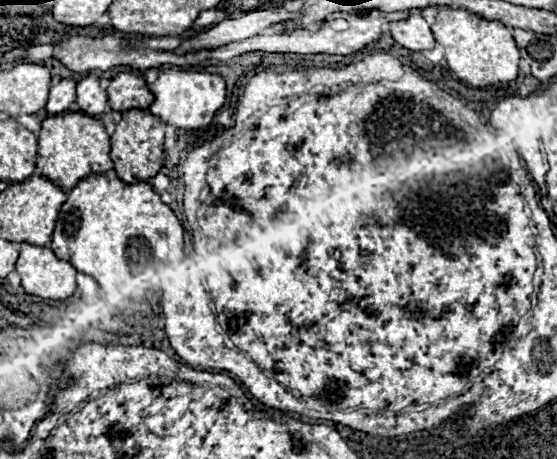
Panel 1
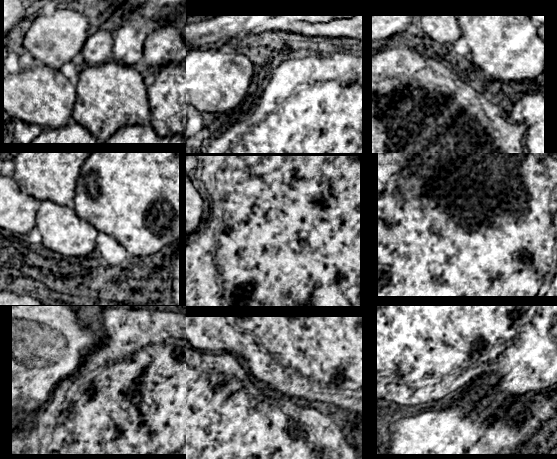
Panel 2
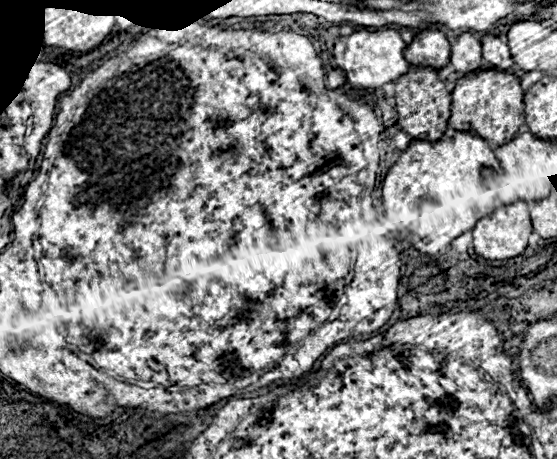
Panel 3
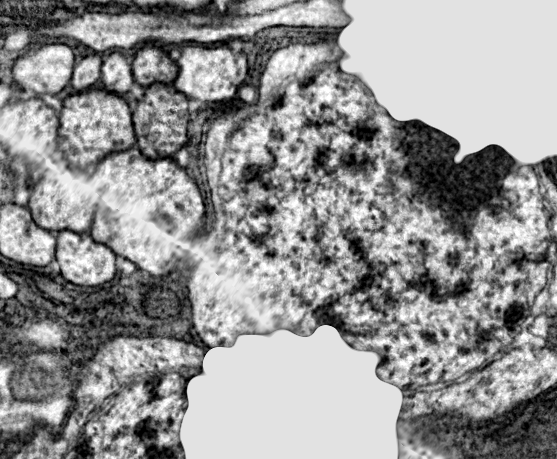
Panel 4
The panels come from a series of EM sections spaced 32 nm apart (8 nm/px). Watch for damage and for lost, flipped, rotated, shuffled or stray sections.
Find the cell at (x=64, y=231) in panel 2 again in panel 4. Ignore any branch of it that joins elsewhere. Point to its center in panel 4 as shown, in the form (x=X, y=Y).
(x=84, y=263)

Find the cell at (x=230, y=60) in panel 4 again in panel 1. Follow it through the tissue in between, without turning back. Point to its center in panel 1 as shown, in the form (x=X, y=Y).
(x=188, y=99)

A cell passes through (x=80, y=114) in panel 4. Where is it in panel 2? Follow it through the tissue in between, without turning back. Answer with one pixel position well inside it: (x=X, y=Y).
(x=111, y=97)

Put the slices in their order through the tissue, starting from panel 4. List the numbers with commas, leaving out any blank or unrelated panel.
4, 3, 1, 2

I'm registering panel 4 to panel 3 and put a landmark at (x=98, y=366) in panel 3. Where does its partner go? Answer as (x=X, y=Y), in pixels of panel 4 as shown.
(x=481, y=366)

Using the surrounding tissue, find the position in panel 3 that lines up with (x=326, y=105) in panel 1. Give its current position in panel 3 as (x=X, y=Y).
(x=233, y=68)

